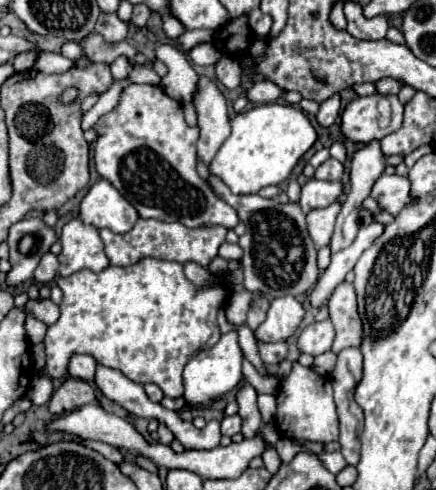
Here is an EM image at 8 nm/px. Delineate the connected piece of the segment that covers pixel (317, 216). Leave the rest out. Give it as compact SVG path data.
M334 202L326 208L314 208L306 214L308 232L310 232L316 248L330 244L330 238L332 238L332 232L334 232L334 222L336 222L340 208L342 208L340 202Z

